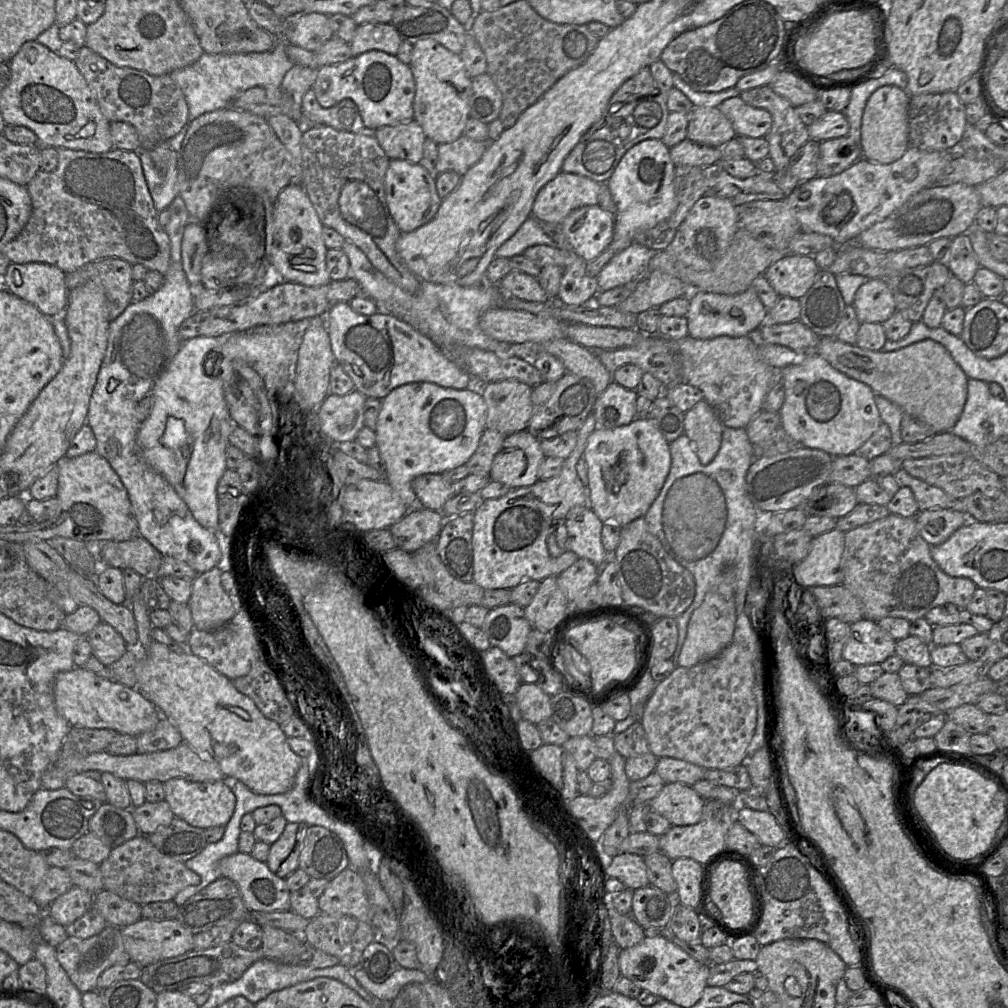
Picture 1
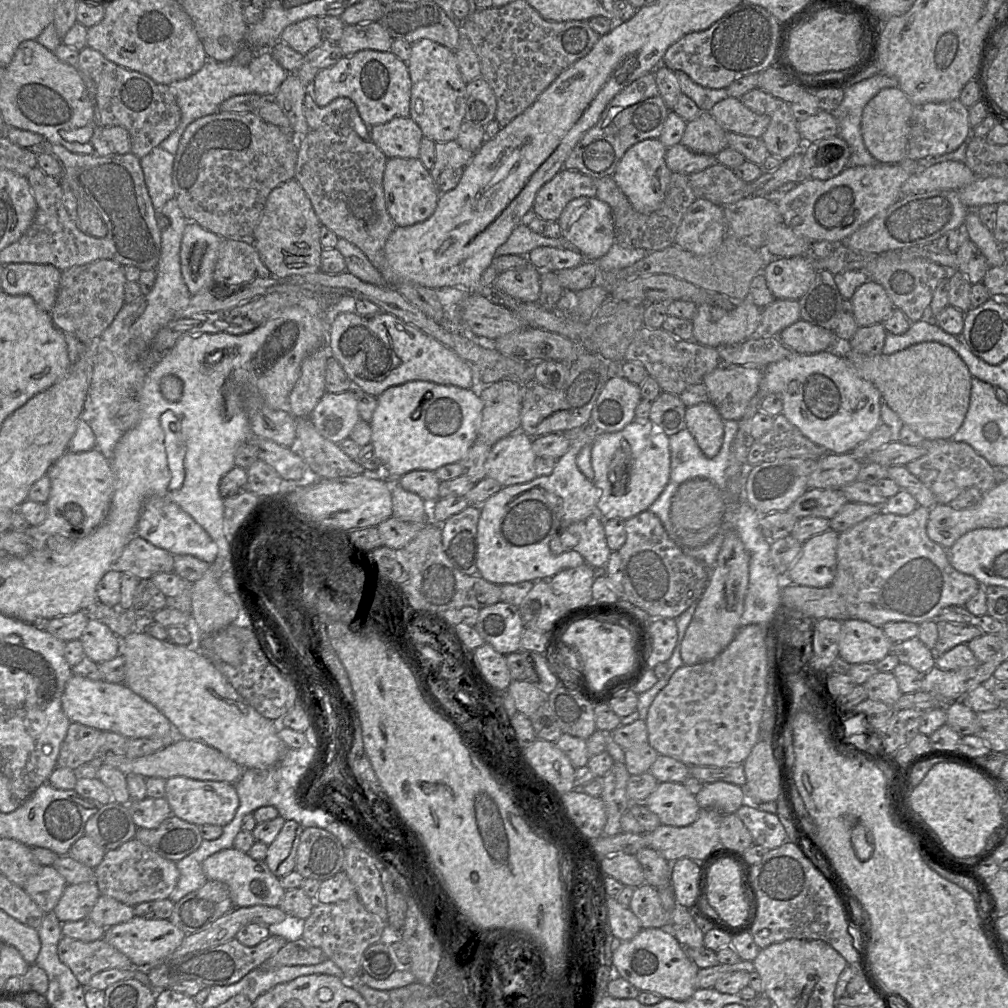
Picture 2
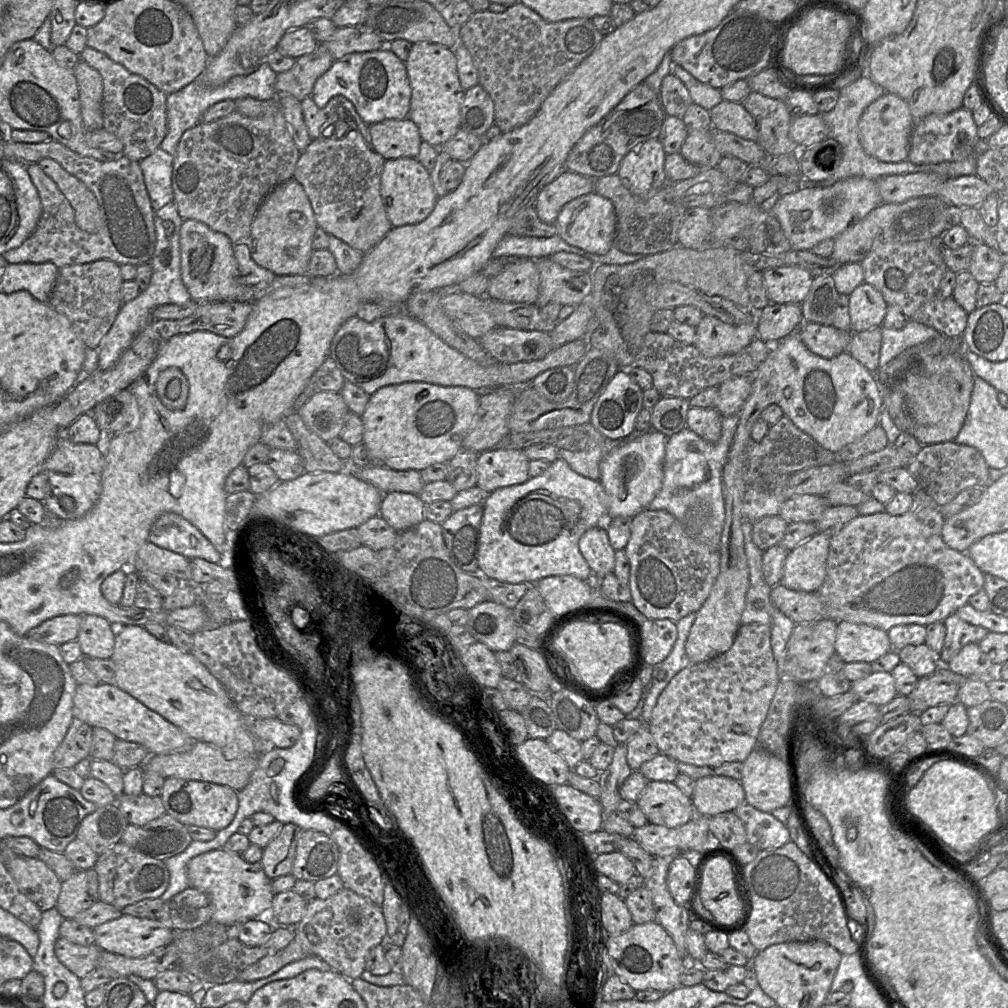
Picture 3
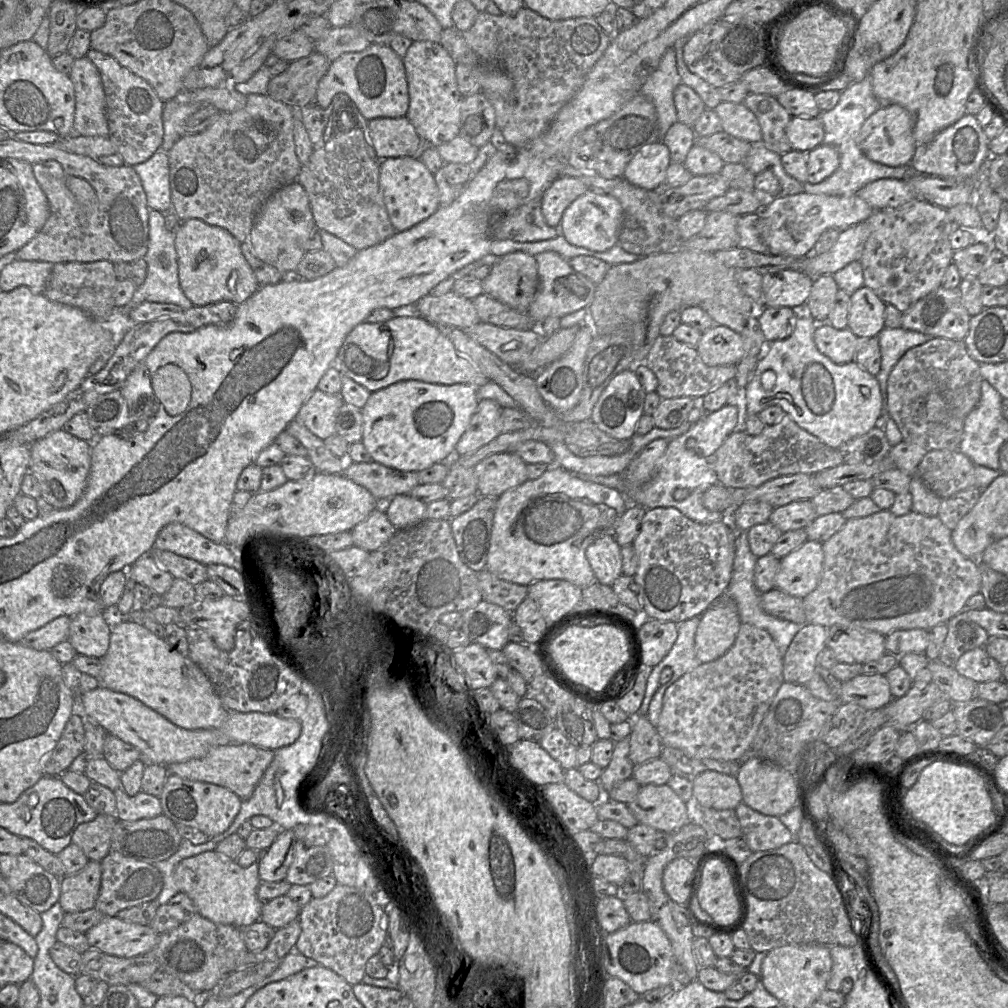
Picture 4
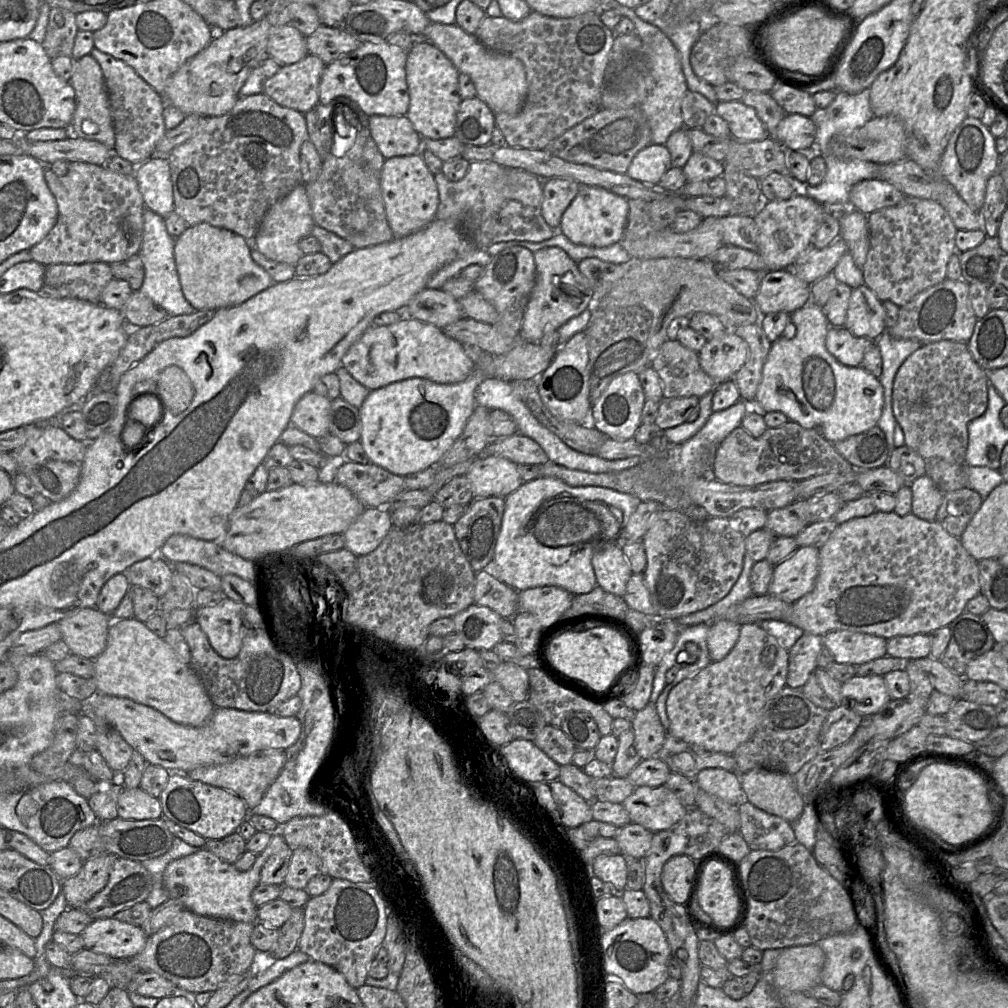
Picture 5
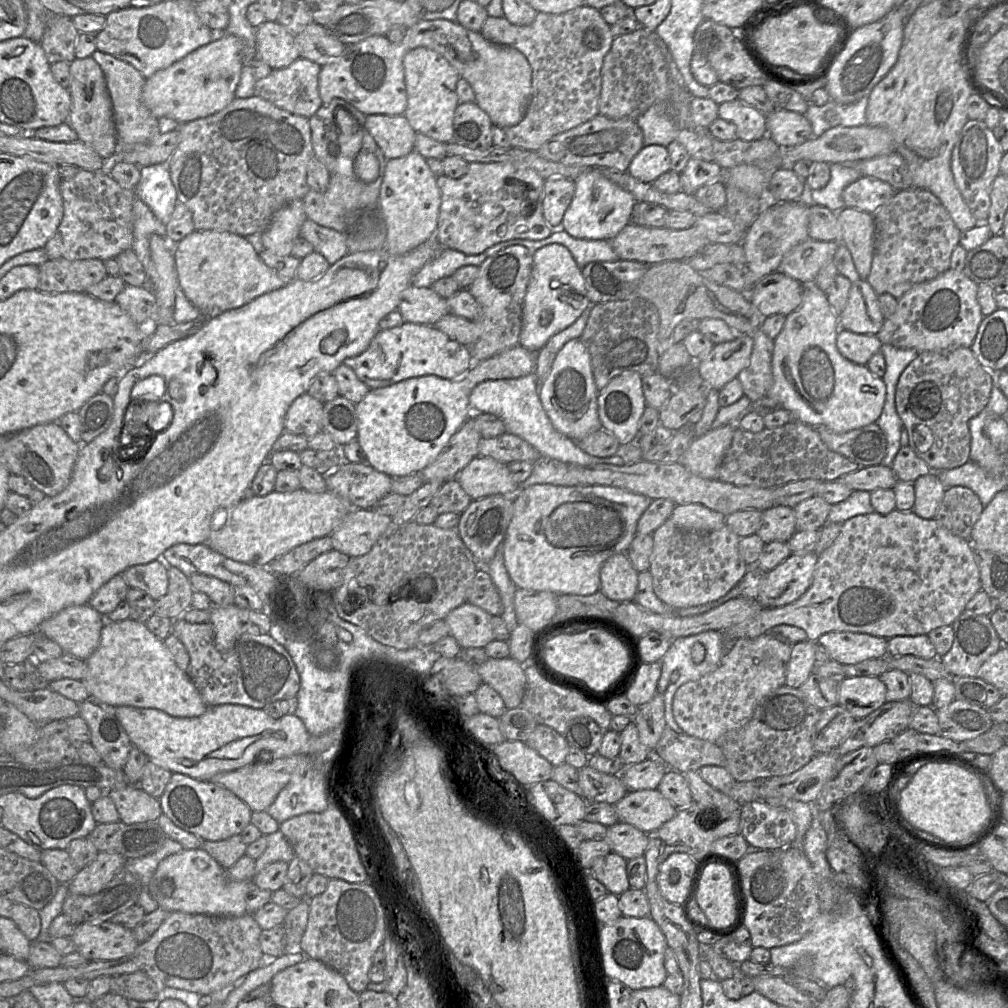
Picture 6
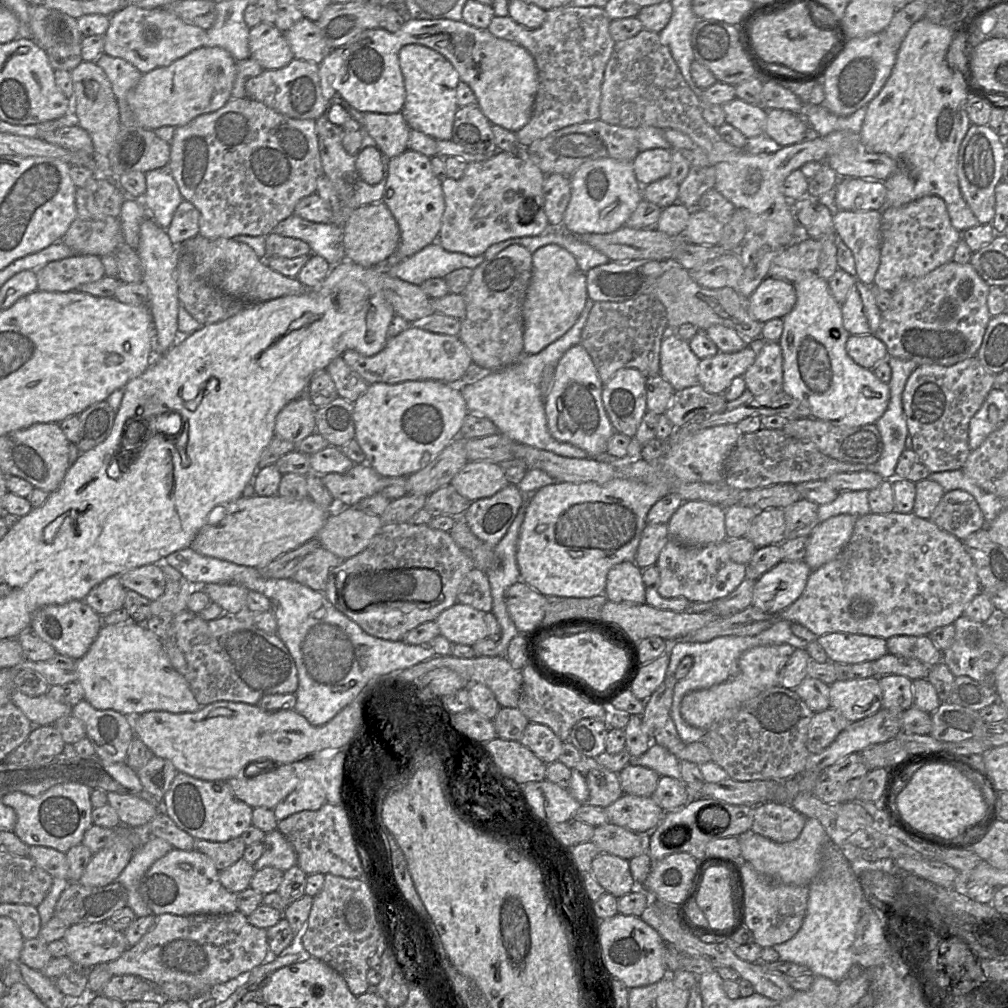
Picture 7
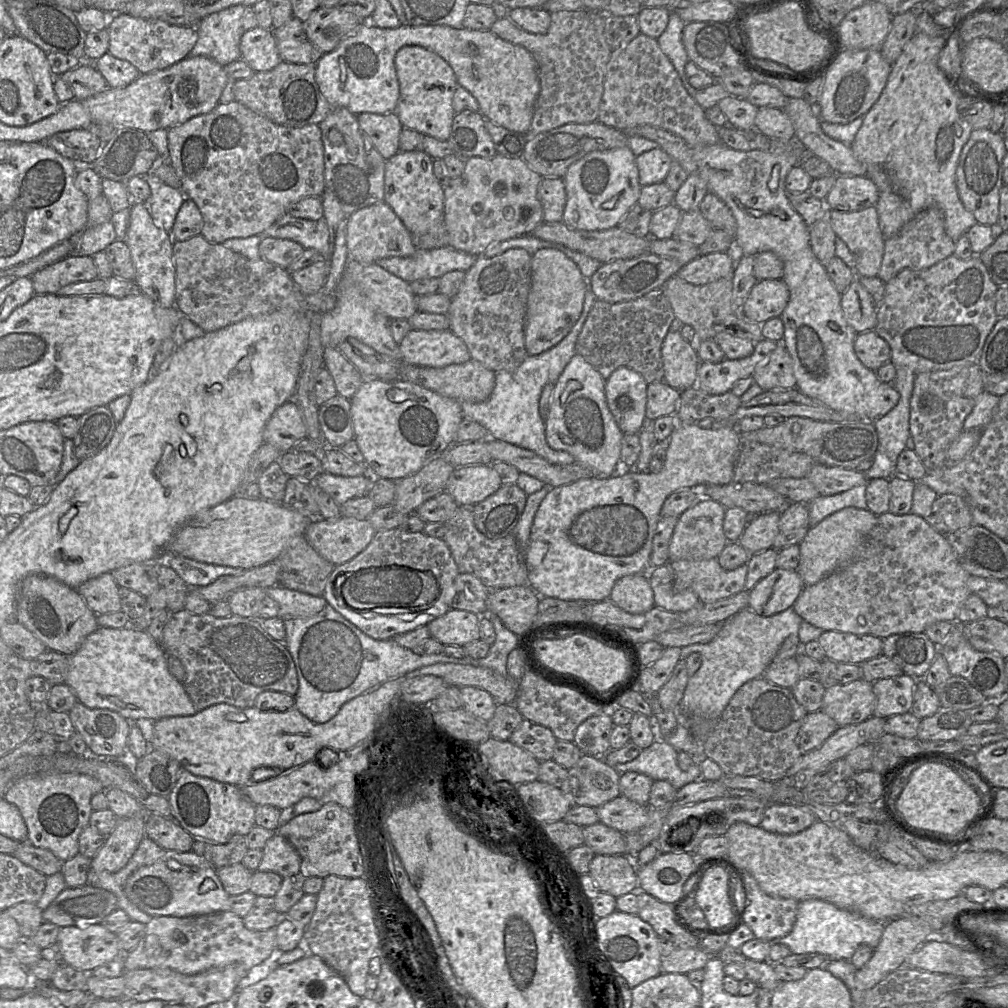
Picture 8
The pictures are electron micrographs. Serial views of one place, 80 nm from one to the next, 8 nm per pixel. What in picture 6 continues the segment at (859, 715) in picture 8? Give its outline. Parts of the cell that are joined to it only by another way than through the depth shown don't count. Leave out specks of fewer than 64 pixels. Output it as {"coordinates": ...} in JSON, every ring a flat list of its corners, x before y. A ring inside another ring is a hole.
{"coordinates":[[878,676,845,677,838,687,838,705,856,719,862,719,881,707,886,686]]}

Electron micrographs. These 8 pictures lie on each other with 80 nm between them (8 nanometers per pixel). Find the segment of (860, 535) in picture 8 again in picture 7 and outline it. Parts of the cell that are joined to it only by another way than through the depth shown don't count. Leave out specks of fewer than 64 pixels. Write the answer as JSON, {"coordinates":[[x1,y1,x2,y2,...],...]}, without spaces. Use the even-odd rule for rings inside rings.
{"coordinates":[[839,514,819,523,808,536,804,561,812,569,818,569,835,559,848,543,857,516]]}

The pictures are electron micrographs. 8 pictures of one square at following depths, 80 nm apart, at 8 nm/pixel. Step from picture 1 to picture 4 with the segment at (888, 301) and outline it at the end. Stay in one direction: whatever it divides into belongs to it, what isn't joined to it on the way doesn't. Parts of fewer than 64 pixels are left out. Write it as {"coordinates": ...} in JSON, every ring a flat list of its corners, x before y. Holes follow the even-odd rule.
{"coordinates":[[868,287,850,295,848,329,860,339,877,337,885,328,886,304]]}

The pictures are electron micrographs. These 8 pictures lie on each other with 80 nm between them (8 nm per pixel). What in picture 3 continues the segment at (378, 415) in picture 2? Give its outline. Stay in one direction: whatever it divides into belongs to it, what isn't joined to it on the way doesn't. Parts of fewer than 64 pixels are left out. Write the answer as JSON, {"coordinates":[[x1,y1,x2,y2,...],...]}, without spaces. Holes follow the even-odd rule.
{"coordinates":[[417,381,384,386,370,395,360,416,362,442,375,463,393,470,421,471,435,463,447,463,462,449,462,441,475,422,479,397,463,386],[390,492,383,495,379,515,399,533,425,519,425,506,416,494]]}

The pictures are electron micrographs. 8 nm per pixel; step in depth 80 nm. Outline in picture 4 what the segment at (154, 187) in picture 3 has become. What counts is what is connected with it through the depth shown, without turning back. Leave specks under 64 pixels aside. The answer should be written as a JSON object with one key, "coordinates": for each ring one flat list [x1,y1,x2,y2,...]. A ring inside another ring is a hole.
{"coordinates":[[159,149,148,160,133,166,133,168,140,178,149,209,156,210,160,213,169,210,172,202,167,152]]}

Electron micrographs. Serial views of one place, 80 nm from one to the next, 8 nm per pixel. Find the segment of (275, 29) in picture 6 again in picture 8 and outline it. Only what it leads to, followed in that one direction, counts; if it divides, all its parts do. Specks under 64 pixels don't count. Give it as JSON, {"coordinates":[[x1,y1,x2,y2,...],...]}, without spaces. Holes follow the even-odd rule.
{"coordinates":[[256,26,244,31,240,39,240,59,254,72,270,71,282,62,271,29]]}

